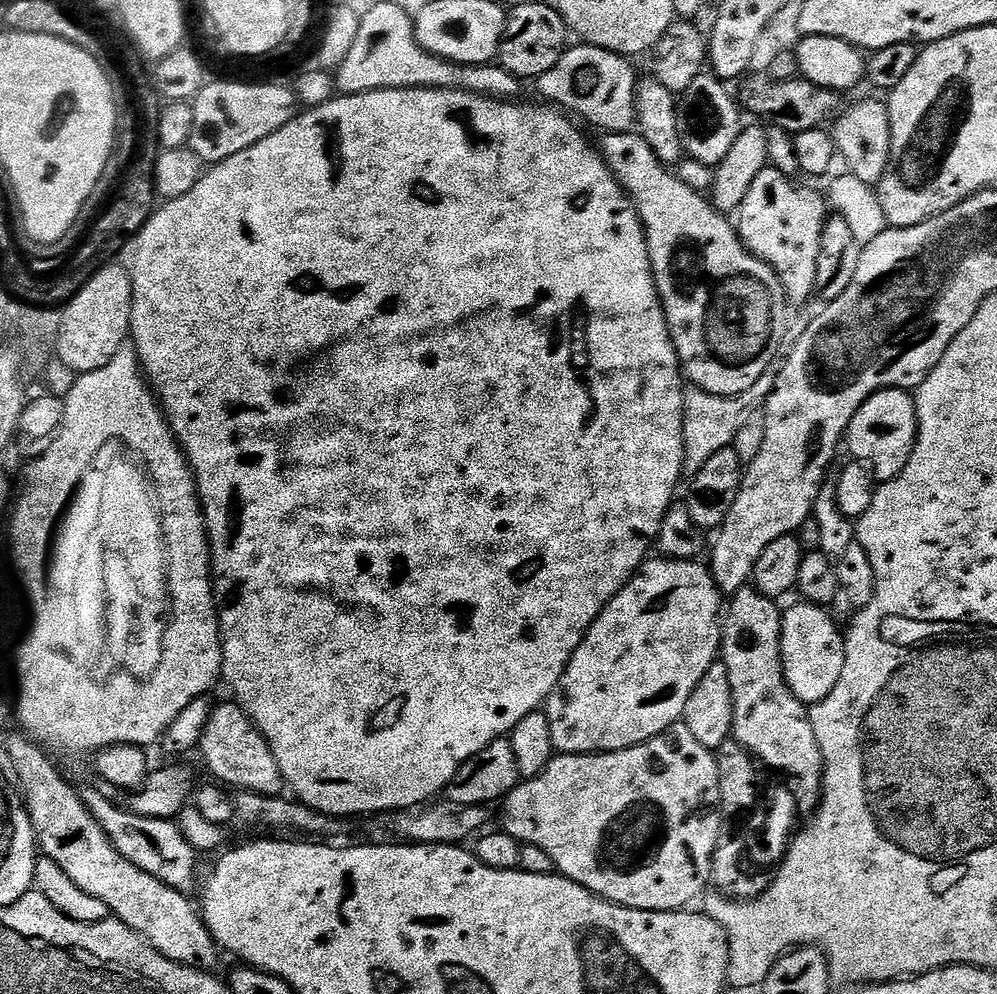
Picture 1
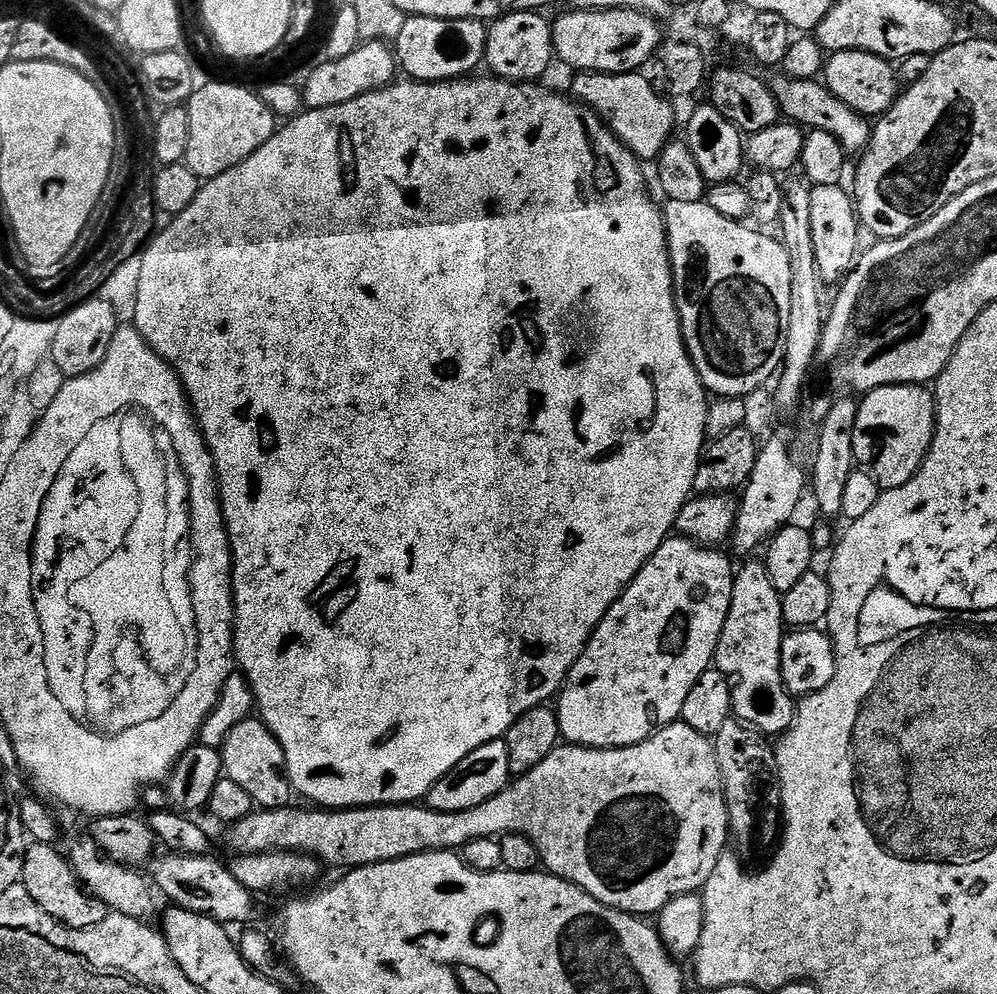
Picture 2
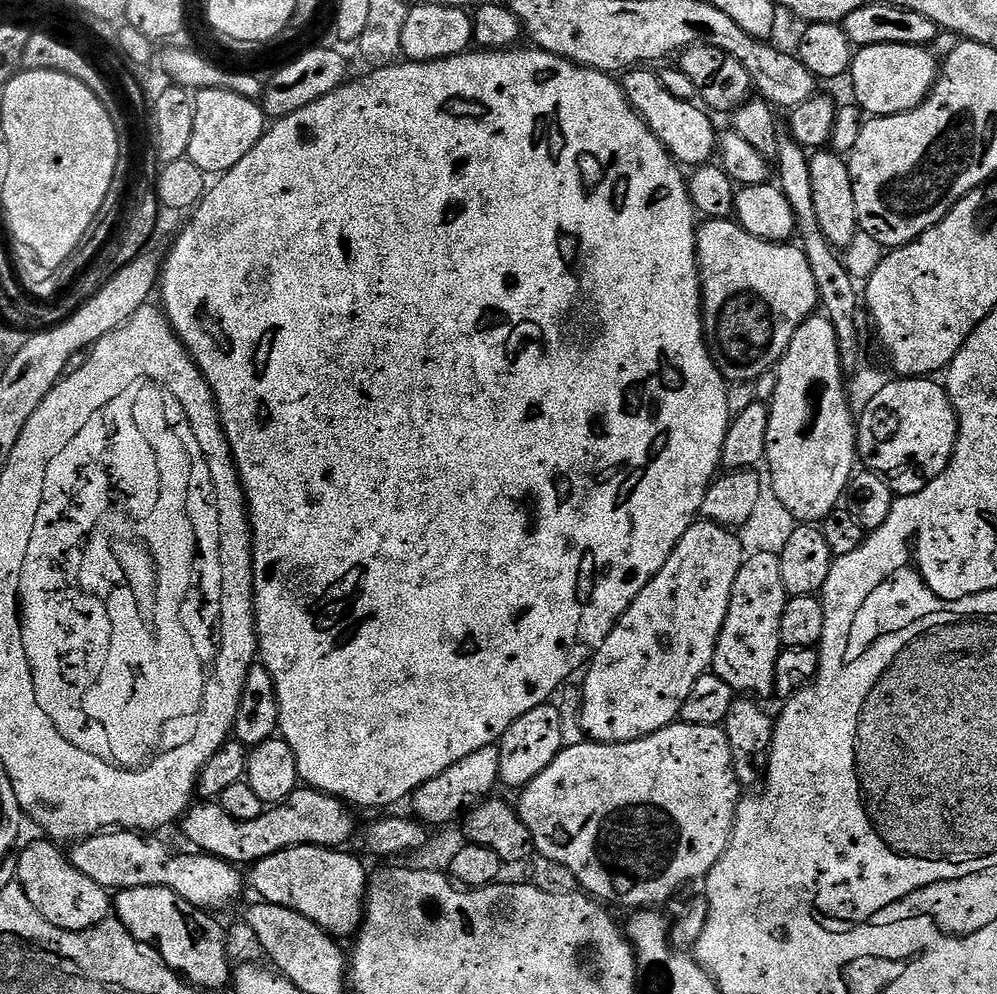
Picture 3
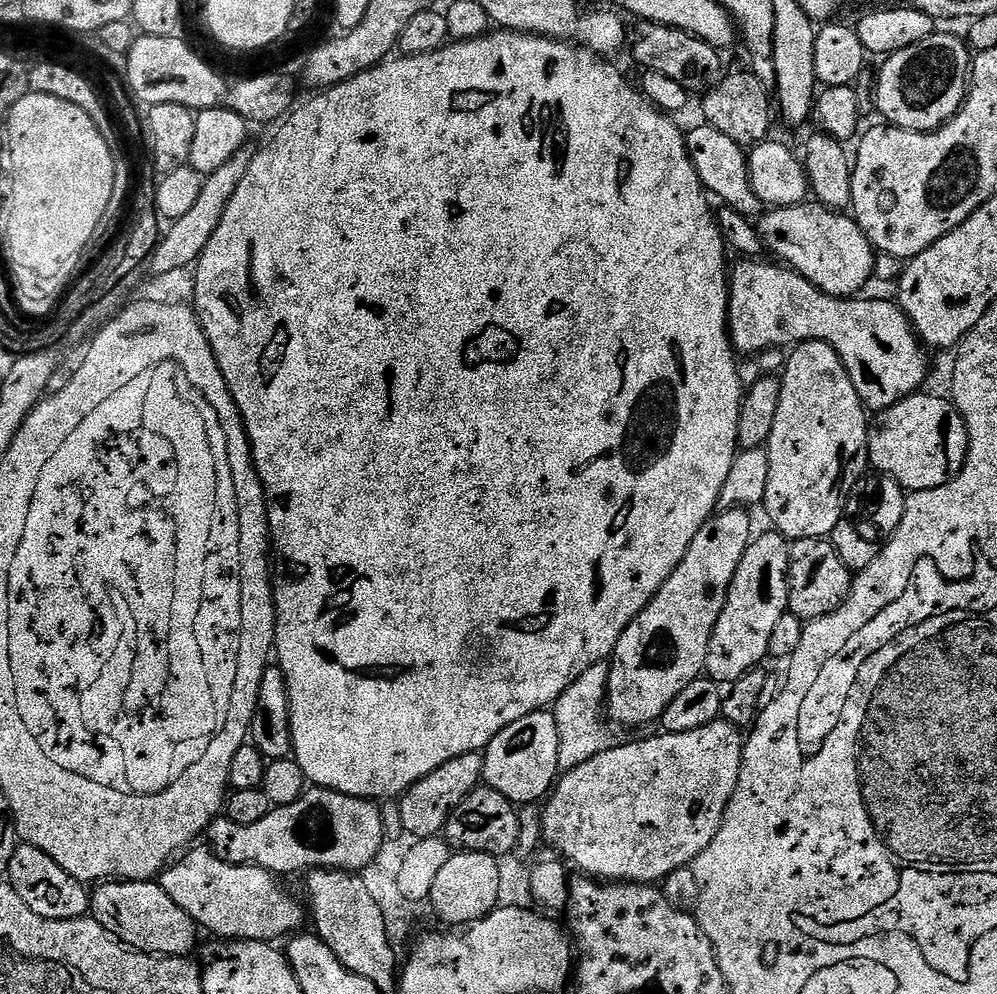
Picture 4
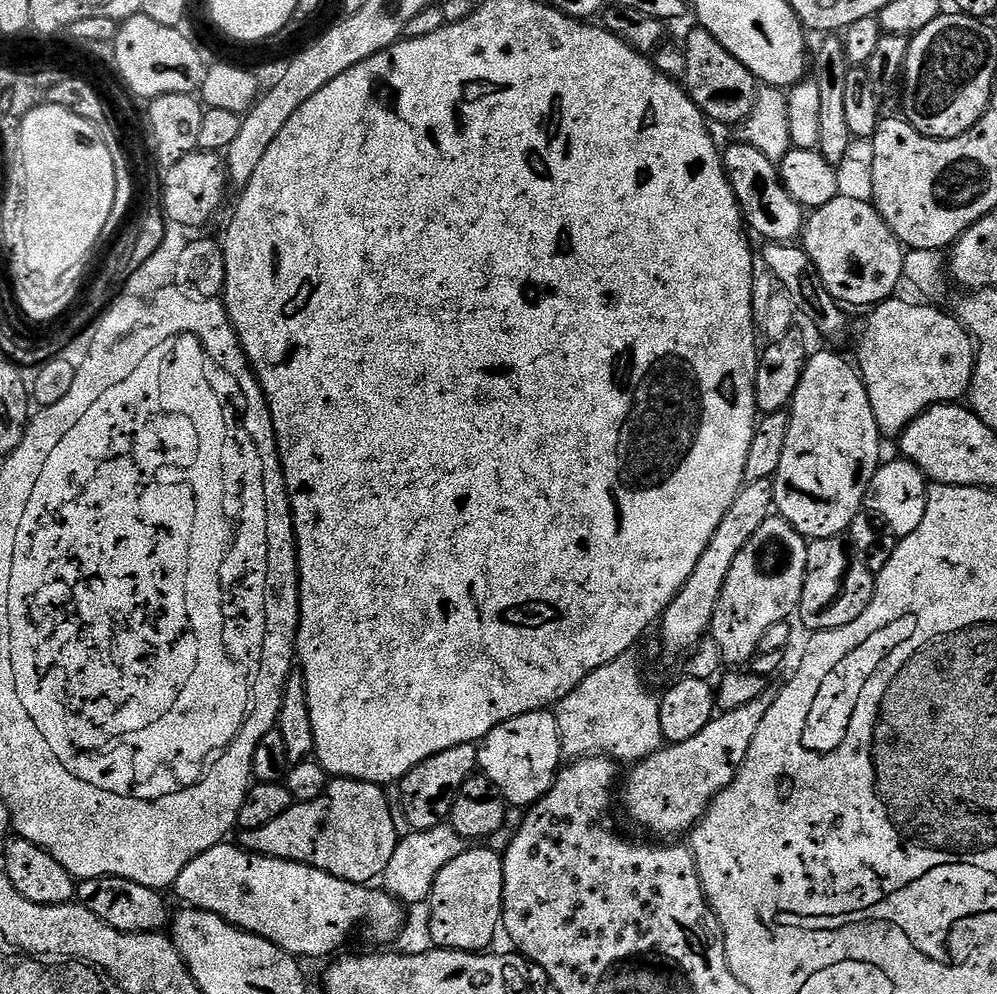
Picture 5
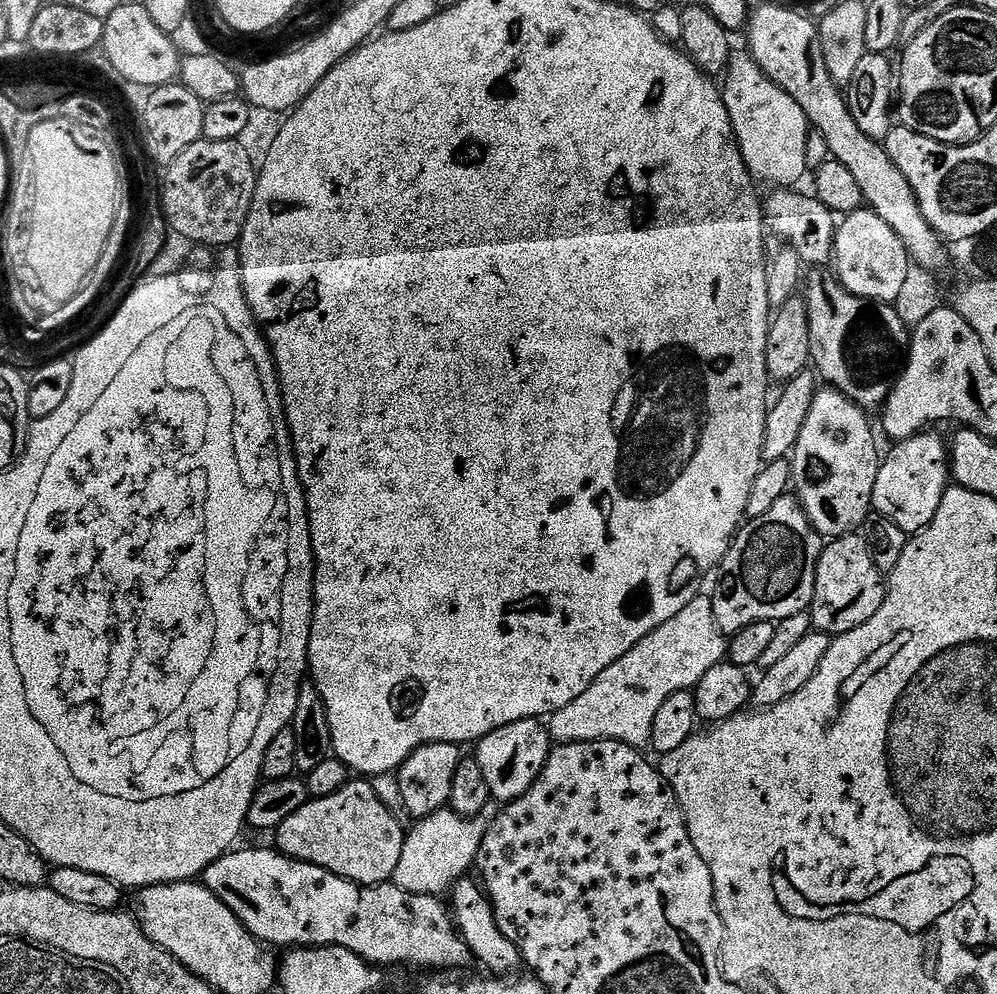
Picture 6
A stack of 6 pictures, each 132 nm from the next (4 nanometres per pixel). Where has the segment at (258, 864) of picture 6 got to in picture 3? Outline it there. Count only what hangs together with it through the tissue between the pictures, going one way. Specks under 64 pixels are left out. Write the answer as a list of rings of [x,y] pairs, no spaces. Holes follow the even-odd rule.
[[[116,830],[73,843],[71,848],[70,859],[75,868],[109,890],[138,886],[169,888],[195,908],[216,910],[212,908],[224,908],[234,903],[240,891],[246,888],[245,877],[240,877],[241,869],[237,865],[207,854],[171,856],[166,845],[159,844],[156,838],[145,838],[139,832]]]

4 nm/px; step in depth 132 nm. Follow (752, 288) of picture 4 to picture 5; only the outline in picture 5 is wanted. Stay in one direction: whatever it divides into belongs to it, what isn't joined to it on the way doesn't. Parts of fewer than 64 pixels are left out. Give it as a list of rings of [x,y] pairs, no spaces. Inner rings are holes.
[[[889,298],[875,305],[856,332],[855,363],[868,391],[870,406],[874,410],[874,422],[878,422],[878,430],[884,438],[899,437],[900,433],[908,429],[910,422],[914,422],[914,418],[936,404],[963,401],[963,396],[965,399],[972,387],[972,371],[976,365],[973,337],[955,315],[947,316],[928,302],[911,304],[908,300],[896,299]]]

